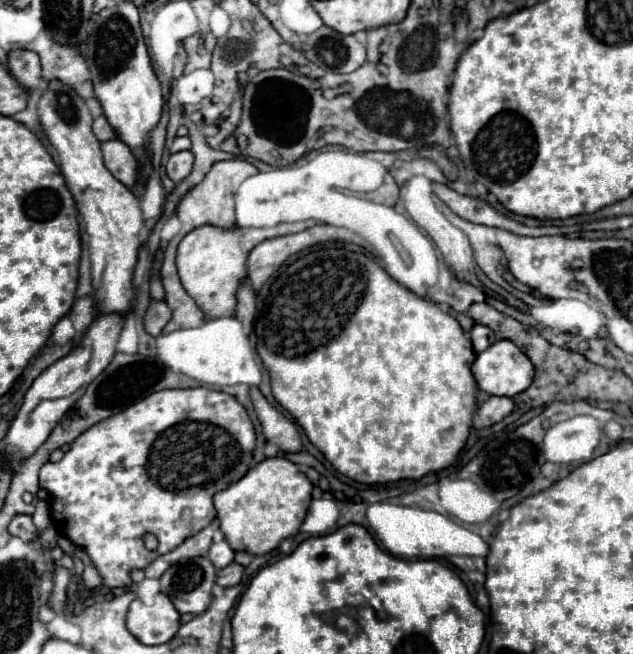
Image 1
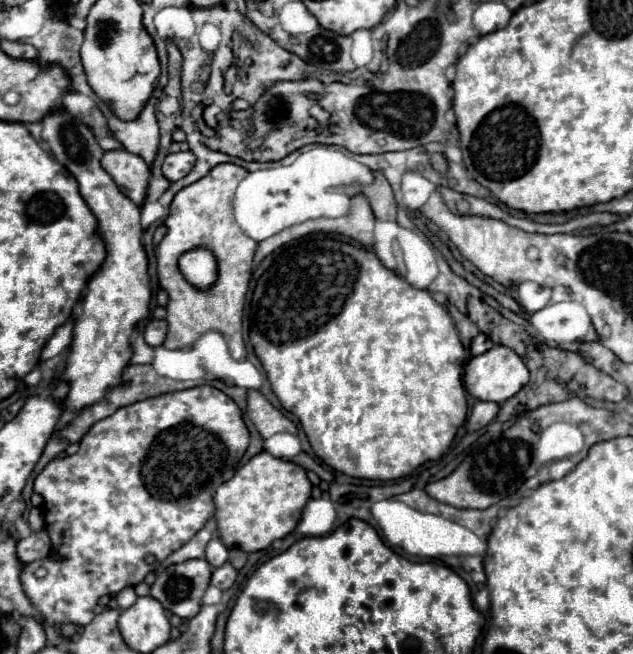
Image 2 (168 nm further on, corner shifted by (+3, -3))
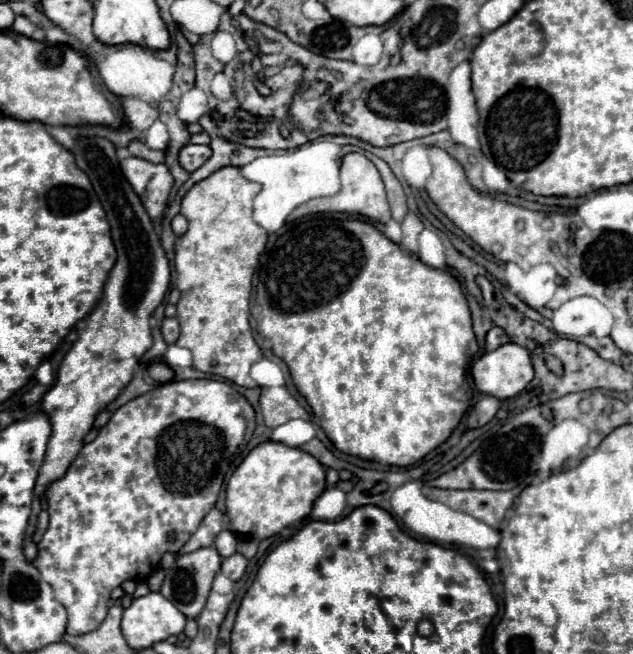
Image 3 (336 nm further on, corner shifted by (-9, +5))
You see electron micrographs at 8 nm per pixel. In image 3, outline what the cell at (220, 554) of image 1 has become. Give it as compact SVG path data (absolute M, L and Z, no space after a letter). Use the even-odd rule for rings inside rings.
M230 530L220 532L220 536L216 536L216 542L214 542L214 546L216 546L216 550L220 552L220 556L222 556L222 558L232 556L232 554L236 552L236 544L238 544L236 534L234 534L234 532L230 532Z

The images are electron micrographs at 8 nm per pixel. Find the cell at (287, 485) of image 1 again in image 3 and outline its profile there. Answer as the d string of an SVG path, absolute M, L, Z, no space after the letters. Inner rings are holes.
M262 442L234 470L226 488L226 508L230 528L238 534L250 534L258 540L278 534L282 528L306 518L314 500L326 488L322 464L300 448L288 448L280 442Z

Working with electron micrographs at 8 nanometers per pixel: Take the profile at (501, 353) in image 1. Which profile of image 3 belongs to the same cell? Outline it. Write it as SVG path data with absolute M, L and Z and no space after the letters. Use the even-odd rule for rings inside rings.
M508 342L480 356L472 364L472 378L482 394L508 400L528 386L534 378L534 368L528 350Z

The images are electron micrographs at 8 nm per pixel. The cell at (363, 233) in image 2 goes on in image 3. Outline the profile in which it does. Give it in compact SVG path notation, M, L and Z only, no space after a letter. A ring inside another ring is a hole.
M344 154L342 164L340 164L340 192L334 196L324 196L316 200L308 200L308 204L302 204L296 208L296 212L290 214L290 220L296 220L306 214L316 214L316 212L348 212L348 214L360 214L370 220L378 222L388 222L390 220L390 208L384 192L384 184L380 180L380 174L376 172L376 166L364 156L364 154Z

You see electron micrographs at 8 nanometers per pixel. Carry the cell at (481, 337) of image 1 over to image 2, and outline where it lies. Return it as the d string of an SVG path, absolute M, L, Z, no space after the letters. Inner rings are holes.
M478 334L474 340L472 340L472 346L470 346L470 352L474 354L474 356L478 356L478 354L482 354L482 352L486 352L486 350L490 350L494 344L492 344L492 340L488 338L488 336L484 336L484 334Z

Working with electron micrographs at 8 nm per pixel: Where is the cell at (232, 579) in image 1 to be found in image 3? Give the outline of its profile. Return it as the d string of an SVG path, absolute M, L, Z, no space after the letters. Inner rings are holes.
M232 554L228 558L222 558L222 574L230 580L240 580L246 570L246 558L242 554Z

